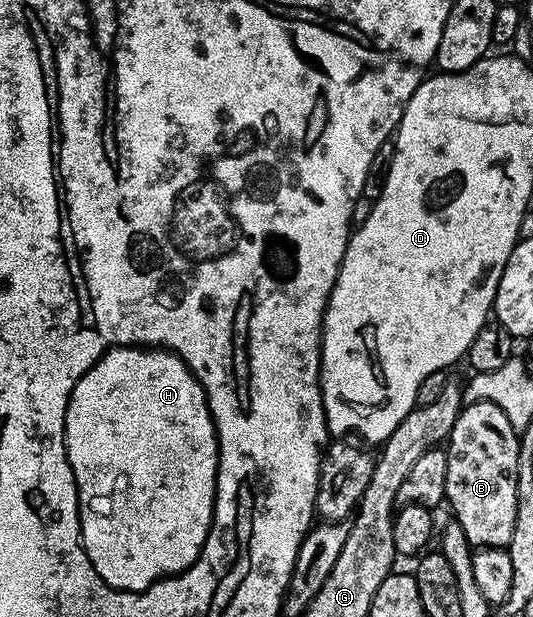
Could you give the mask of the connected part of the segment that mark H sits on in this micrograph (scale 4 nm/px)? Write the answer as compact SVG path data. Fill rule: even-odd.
M121 346L109 348L98 363L90 366L82 378L74 386L70 394L70 402L66 406L64 419L64 441L68 451L68 461L76 483L76 502L80 522L80 542L94 566L94 570L104 582L119 592L145 592L154 582L166 576L176 576L185 572L200 556L202 546L208 537L212 525L212 511L216 501L216 475L218 474L218 458L220 447L216 441L216 427L212 421L212 411L208 408L208 399L198 378L175 356L161 347Z

